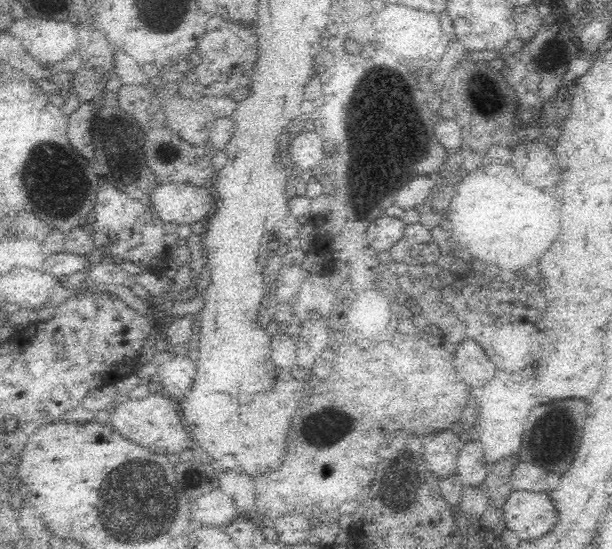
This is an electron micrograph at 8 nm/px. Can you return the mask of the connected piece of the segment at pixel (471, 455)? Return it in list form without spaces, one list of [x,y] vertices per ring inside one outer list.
[[[469,441],[459,453],[454,481],[463,481],[467,485],[481,485],[487,475],[485,453],[479,441]]]

